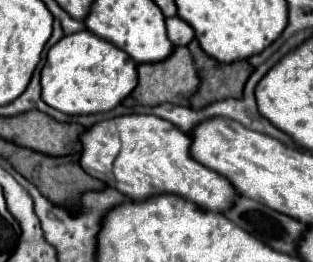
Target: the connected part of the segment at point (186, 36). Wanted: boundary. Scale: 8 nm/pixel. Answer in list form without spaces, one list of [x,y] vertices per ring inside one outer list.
[[[178,16],[166,18],[166,30],[168,30],[168,38],[174,46],[188,46],[194,40],[194,30],[190,28],[190,24],[186,24]]]

